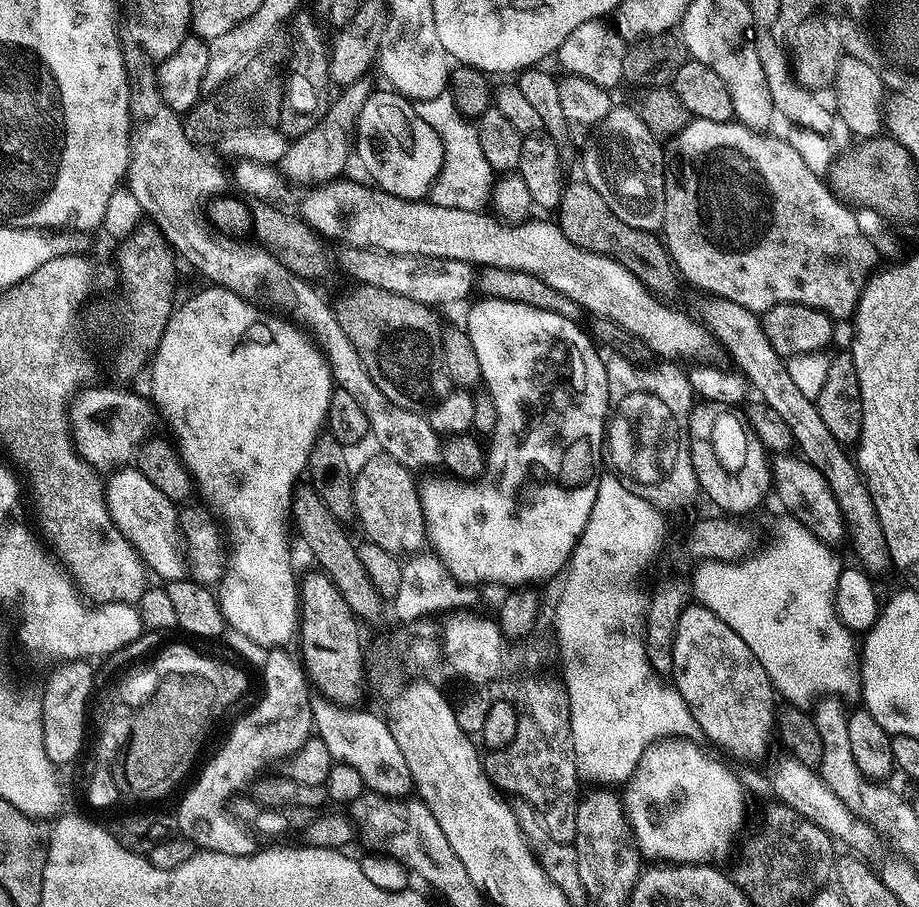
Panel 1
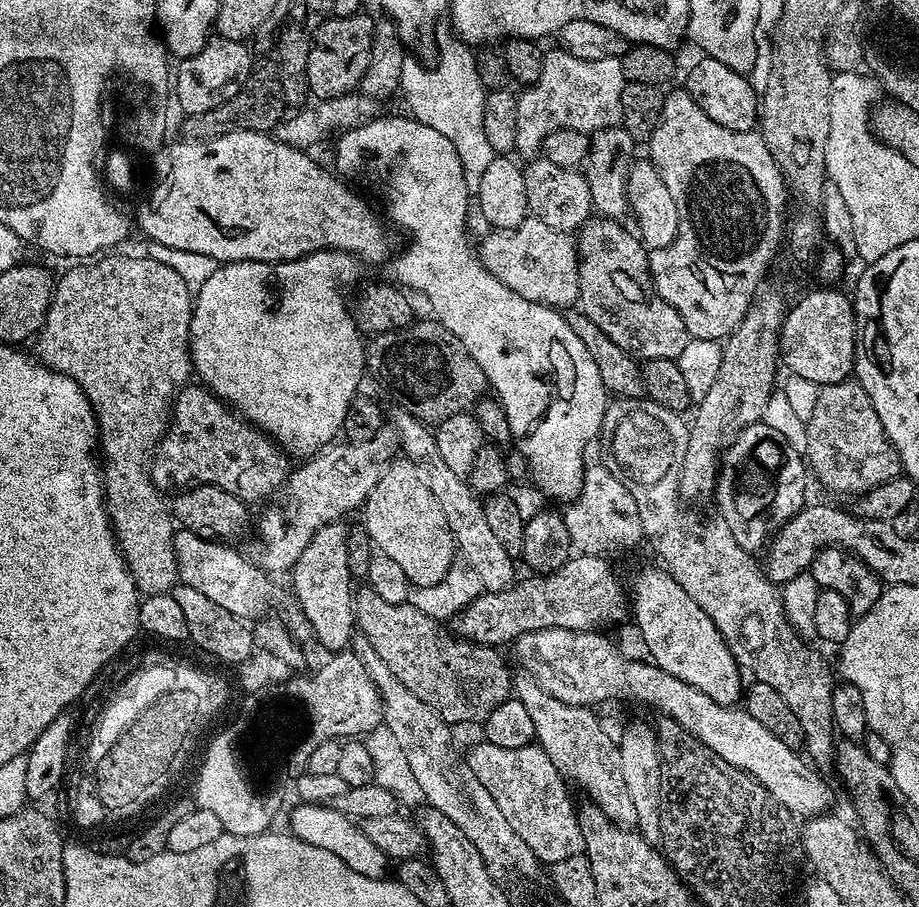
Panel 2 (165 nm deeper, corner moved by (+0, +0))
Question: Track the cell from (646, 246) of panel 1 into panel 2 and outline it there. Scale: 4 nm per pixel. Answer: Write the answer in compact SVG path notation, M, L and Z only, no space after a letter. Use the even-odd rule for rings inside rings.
M592 216L577 231L577 256L580 259L578 266L579 311L586 318L590 318L594 326L598 326L607 337L616 345L622 346L622 350L631 354L637 361L658 358L676 361L682 354L682 350L686 350L690 339L686 322L682 322L682 314L678 314L678 310L674 310L670 302L656 295L652 286L652 276L649 274L649 251L633 231L628 232L623 226L621 221Z

